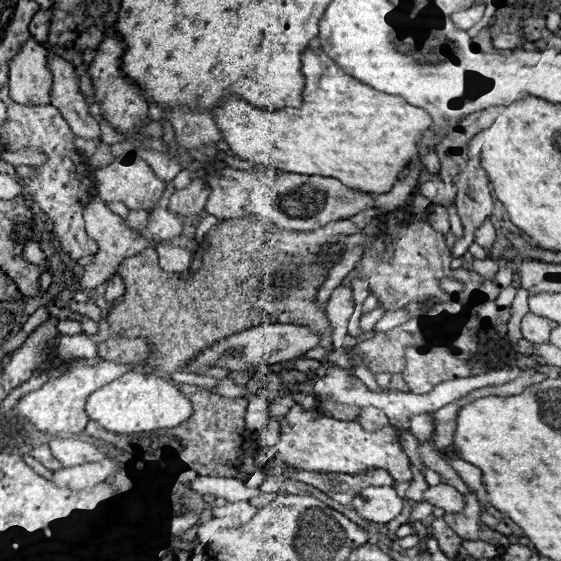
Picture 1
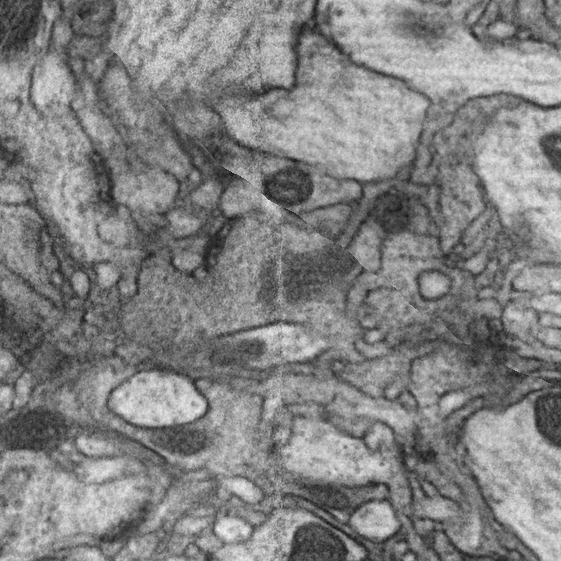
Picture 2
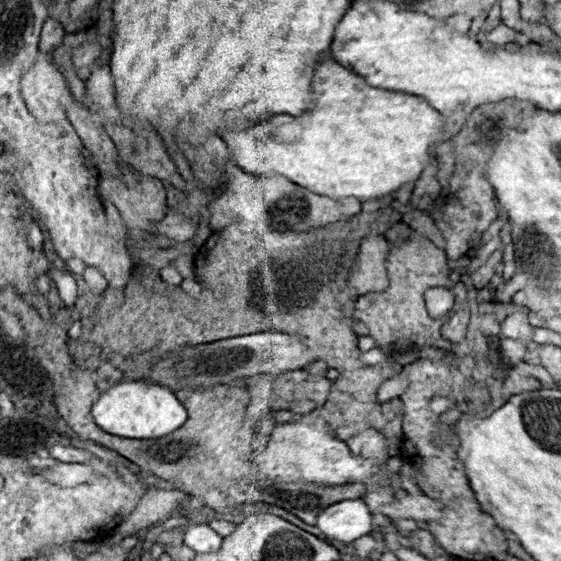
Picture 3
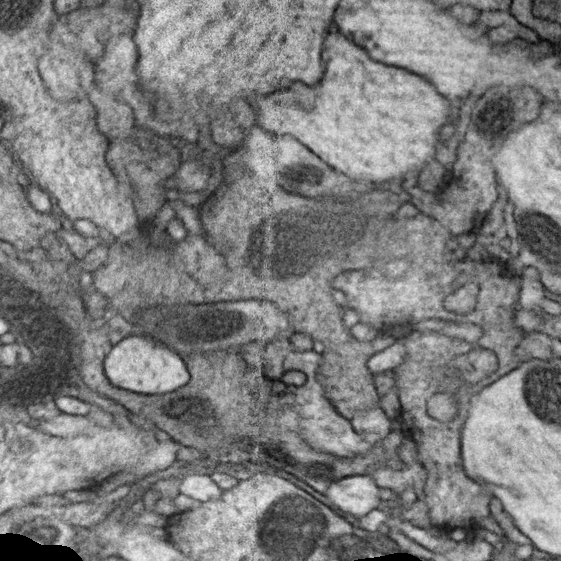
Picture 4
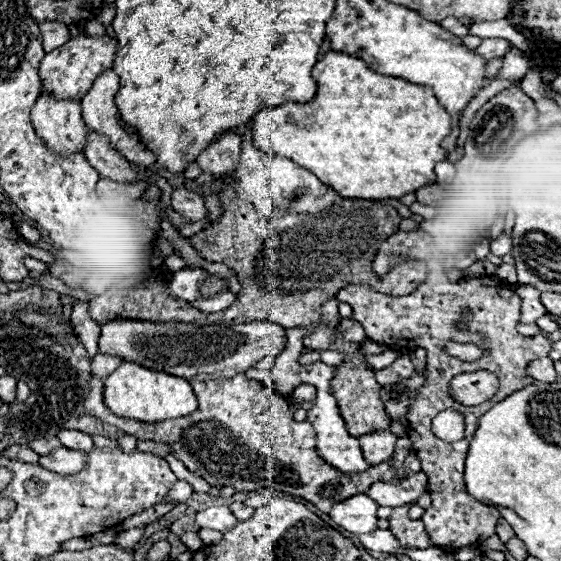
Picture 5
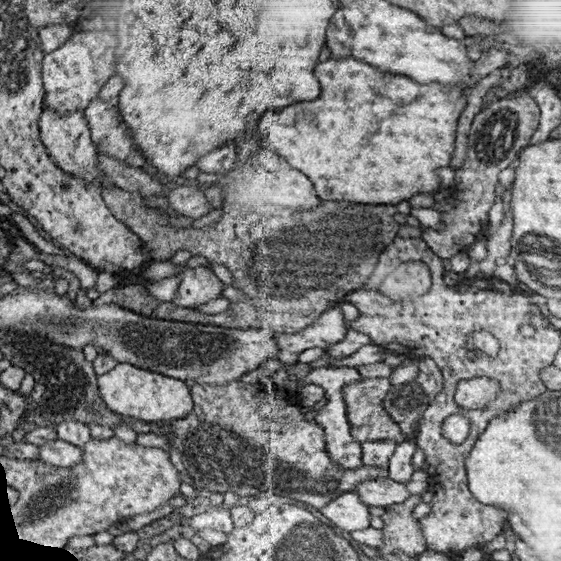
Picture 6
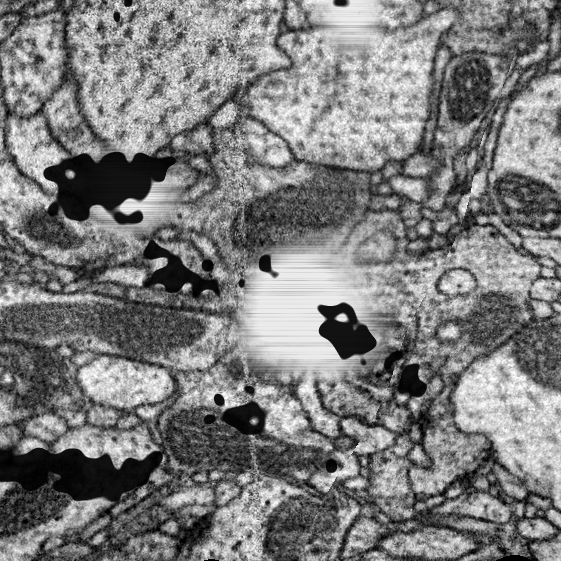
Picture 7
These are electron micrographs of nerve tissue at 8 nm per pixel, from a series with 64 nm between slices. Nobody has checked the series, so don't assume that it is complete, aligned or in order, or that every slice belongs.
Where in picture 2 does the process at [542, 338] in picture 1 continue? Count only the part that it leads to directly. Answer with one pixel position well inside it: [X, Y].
[524, 322]

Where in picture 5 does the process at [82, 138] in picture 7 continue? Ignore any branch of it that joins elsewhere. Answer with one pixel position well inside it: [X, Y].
[101, 114]

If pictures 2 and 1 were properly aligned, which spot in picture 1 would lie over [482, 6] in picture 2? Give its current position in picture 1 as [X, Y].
[483, 20]

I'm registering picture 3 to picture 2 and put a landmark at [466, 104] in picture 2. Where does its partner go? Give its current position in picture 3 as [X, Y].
[473, 112]

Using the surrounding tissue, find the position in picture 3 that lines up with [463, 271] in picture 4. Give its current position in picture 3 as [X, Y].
[456, 297]

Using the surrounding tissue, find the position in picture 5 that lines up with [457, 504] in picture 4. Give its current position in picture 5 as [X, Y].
[463, 525]

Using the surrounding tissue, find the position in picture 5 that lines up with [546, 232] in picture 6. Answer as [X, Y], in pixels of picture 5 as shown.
[547, 232]

